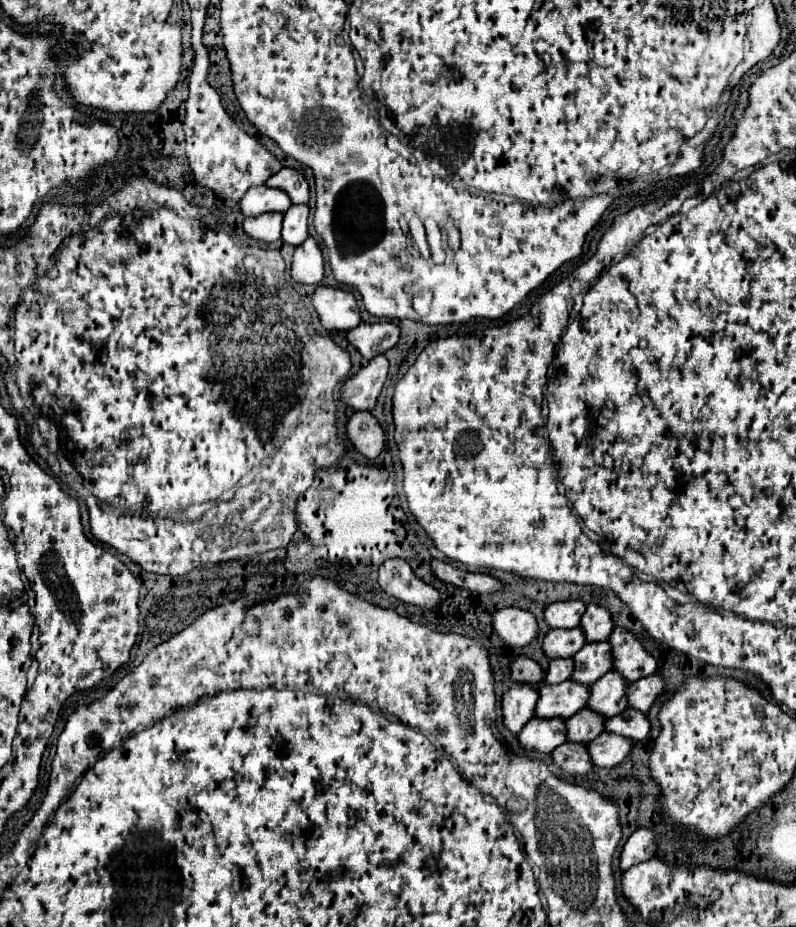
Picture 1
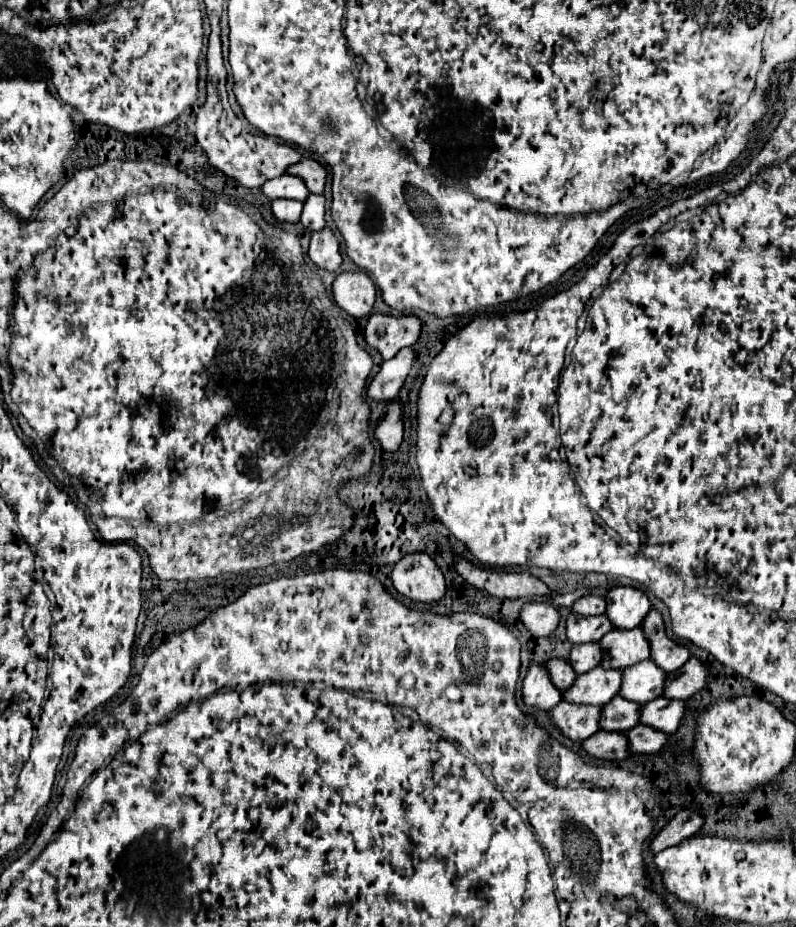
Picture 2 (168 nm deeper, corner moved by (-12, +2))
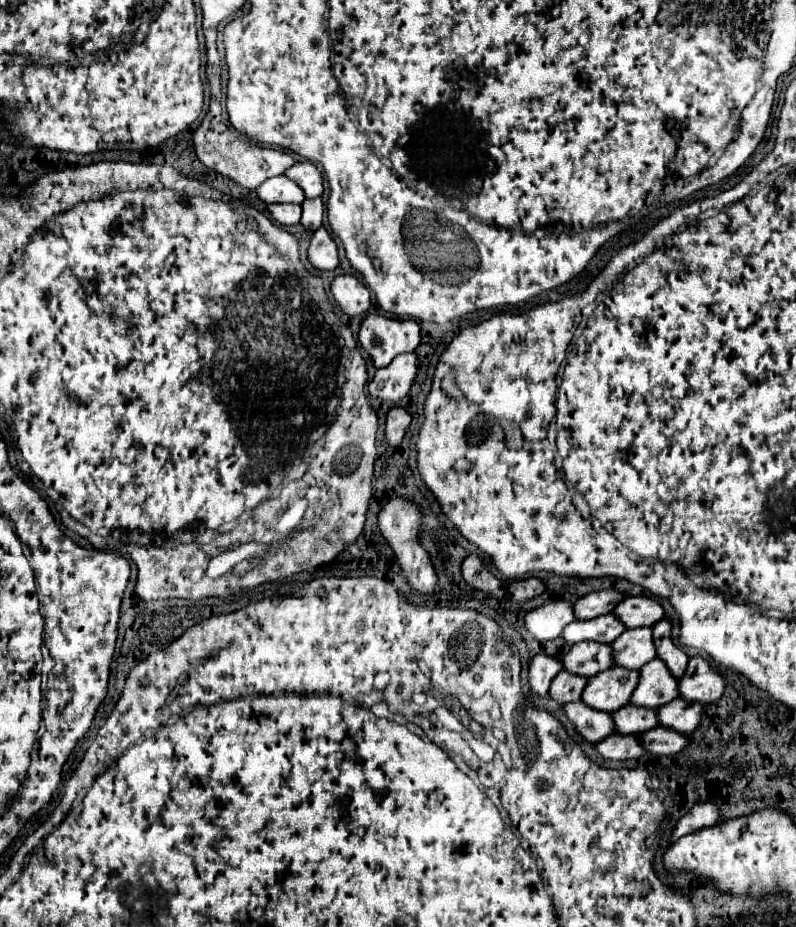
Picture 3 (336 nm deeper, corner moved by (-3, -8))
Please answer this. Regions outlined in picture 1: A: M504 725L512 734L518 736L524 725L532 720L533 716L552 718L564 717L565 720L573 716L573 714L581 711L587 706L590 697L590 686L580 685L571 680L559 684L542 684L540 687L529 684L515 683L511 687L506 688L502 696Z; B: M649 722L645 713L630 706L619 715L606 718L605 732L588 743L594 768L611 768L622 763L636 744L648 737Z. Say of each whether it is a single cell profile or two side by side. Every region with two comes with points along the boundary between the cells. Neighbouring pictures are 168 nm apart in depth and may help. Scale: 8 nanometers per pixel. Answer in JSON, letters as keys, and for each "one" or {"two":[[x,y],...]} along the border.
{"A":{"two":[[538,687],[536,705],[533,709],[534,715]]},"B":{"two":[[606,730],[631,738],[636,743]]}}

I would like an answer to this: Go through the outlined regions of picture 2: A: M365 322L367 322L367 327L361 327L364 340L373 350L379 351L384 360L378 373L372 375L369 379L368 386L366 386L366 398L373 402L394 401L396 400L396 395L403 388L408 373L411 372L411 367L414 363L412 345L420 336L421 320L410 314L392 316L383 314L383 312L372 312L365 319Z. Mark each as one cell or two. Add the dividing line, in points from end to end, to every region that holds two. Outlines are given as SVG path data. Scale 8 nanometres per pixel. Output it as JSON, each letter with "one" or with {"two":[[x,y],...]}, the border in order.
{"A":{"two":[[411,347],[405,346],[391,358],[384,360]]}}

